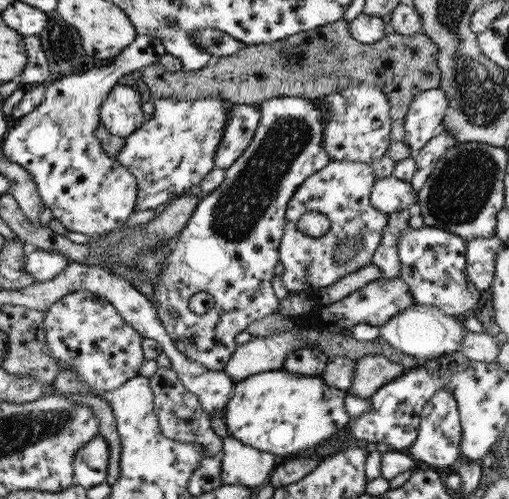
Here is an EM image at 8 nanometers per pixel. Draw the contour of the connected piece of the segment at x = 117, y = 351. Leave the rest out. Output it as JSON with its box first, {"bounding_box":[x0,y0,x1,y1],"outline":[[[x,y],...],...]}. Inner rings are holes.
{"bounding_box":[44,290,146,393],"outline":[[[79,290],[69,293],[59,299],[57,303],[53,303],[44,312],[44,329],[48,335],[49,353],[57,359],[59,372],[73,369],[81,377],[81,381],[85,381],[89,391],[102,393],[117,389],[129,379],[137,377],[139,367],[146,360],[143,357],[143,351],[141,351],[141,343],[143,343],[141,333],[124,320],[114,304],[109,303],[109,300],[105,299],[104,296],[91,291]]]}

